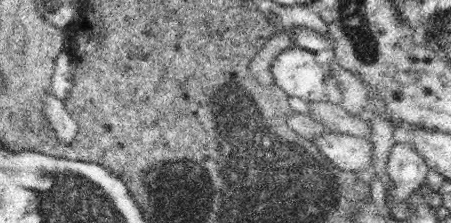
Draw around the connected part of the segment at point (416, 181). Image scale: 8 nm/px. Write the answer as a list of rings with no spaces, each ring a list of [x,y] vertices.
[[[397,142],[386,163],[386,172],[392,180],[392,191],[388,193],[390,203],[407,201],[413,191],[425,183],[428,168],[414,144]]]

